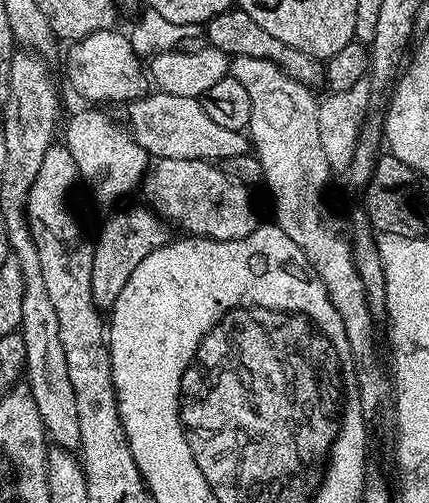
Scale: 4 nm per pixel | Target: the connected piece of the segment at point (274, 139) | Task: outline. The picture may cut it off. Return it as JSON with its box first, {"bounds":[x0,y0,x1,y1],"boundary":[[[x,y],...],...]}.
{"bounds":[229,57,393,416],"boundary":[[[236,57],[230,63],[229,74],[249,92],[249,105],[253,108],[249,140],[263,169],[265,187],[271,193],[274,225],[279,226],[281,232],[301,248],[301,252],[305,252],[309,264],[313,264],[313,272],[321,276],[321,284],[325,284],[329,300],[340,313],[345,334],[349,336],[361,392],[361,408],[364,414],[374,416],[382,408],[383,401],[386,398],[388,401],[393,382],[384,359],[382,362],[375,351],[377,319],[371,315],[365,284],[361,284],[361,276],[353,260],[348,231],[343,231],[338,216],[323,199],[323,189],[333,177],[333,171],[321,149],[321,131],[317,128],[319,102],[311,95],[314,94],[312,87],[303,86],[277,64],[264,58]]]}

